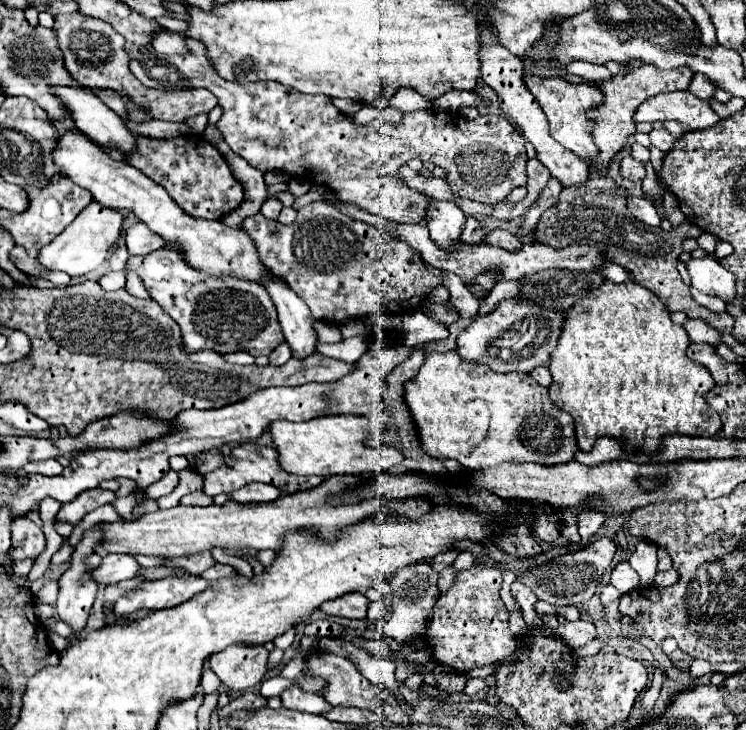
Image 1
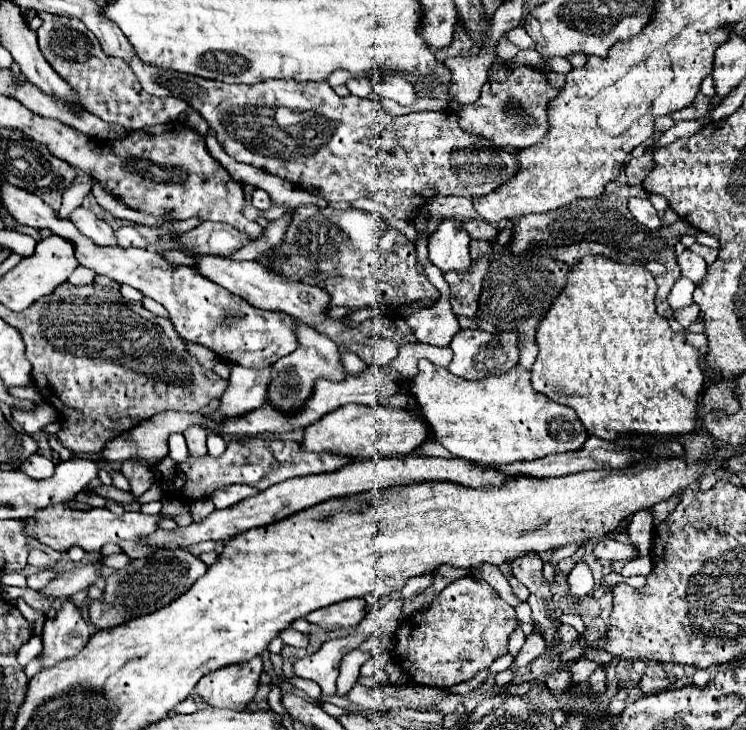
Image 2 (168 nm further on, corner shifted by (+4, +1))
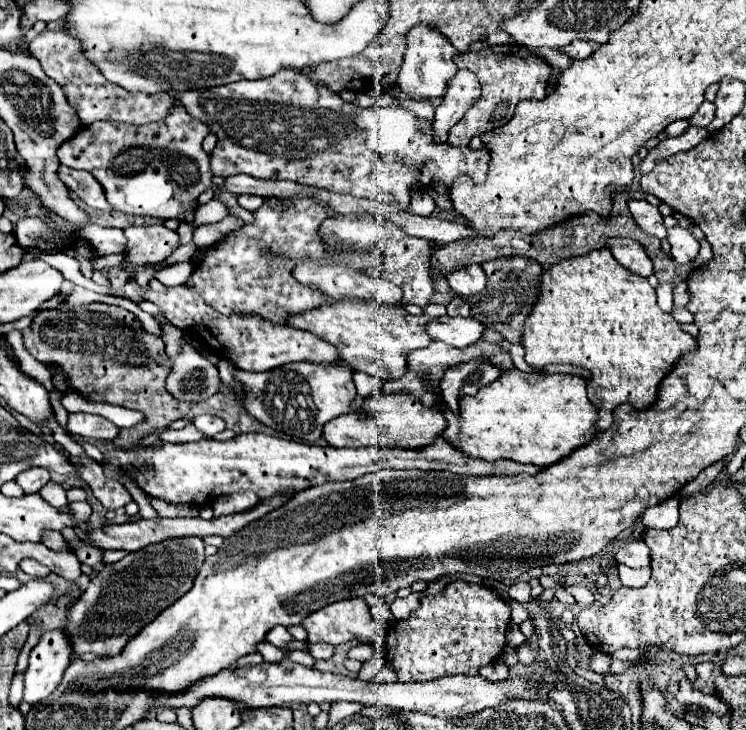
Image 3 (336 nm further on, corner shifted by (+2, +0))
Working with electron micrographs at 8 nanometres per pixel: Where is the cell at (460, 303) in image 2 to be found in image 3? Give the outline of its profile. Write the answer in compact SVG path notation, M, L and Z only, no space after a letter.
M455 296L455 298L447 304L447 314L449 314L449 316L471 316L471 314L469 314L469 304L467 304L463 298Z

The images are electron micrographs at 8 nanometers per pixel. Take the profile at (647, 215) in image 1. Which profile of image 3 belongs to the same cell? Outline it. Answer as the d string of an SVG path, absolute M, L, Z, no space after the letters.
M629 200L627 206L629 206L629 212L631 212L633 220L637 222L637 226L643 232L653 234L657 238L665 238L667 236L667 230L663 226L663 216L657 210L657 206L649 204L647 200Z

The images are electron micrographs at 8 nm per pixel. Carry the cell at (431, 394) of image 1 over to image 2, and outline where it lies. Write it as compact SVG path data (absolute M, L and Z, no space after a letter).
M429 359L419 361L419 373L411 379L411 393L421 405L425 421L431 425L435 439L457 459L467 459L483 465L507 465L515 461L533 461L553 453L577 451L587 441L587 433L577 413L571 407L559 405L537 393L531 385L531 373L521 365L509 369L497 377L485 377L481 381L465 381L463 377L451 375L445 367L433 365Z

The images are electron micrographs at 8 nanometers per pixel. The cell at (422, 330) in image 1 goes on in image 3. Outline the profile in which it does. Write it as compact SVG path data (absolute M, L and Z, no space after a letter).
M441 316L441 318L427 324L427 334L433 340L441 340L449 346L465 348L469 344L475 344L481 338L483 324L477 322L475 318Z

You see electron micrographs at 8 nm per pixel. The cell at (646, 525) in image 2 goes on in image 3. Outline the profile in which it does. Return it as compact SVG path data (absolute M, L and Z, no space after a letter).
M681 490L675 492L673 498L661 502L659 506L647 508L641 516L645 528L673 528L679 516L679 500L681 500Z

